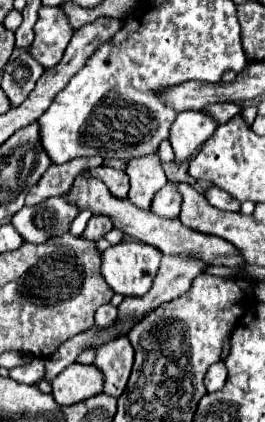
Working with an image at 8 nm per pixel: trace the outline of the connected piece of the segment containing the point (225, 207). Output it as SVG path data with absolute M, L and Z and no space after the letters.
M212 185L208 191L204 191L204 195L212 207L218 207L222 211L238 211L240 209L240 203L236 199L232 199L226 191L220 191L220 187L216 187L216 185Z

